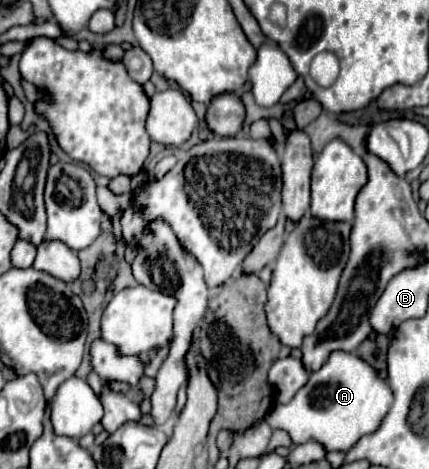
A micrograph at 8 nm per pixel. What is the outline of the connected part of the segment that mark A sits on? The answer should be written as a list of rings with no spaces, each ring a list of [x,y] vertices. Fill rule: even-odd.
[[[333,351],[329,361],[315,373],[297,395],[285,403],[275,405],[265,421],[273,429],[285,429],[295,445],[307,443],[309,437],[319,441],[327,451],[349,451],[359,437],[373,433],[393,403],[393,393],[387,381],[379,379],[375,369],[353,353]]]

